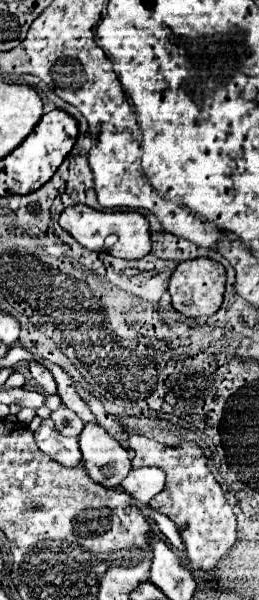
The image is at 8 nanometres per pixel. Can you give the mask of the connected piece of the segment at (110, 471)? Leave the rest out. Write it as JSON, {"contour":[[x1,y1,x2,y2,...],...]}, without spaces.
{"contour":[[87,422,79,434,83,466,87,474,105,488,117,488,131,470,127,450,99,424]]}

